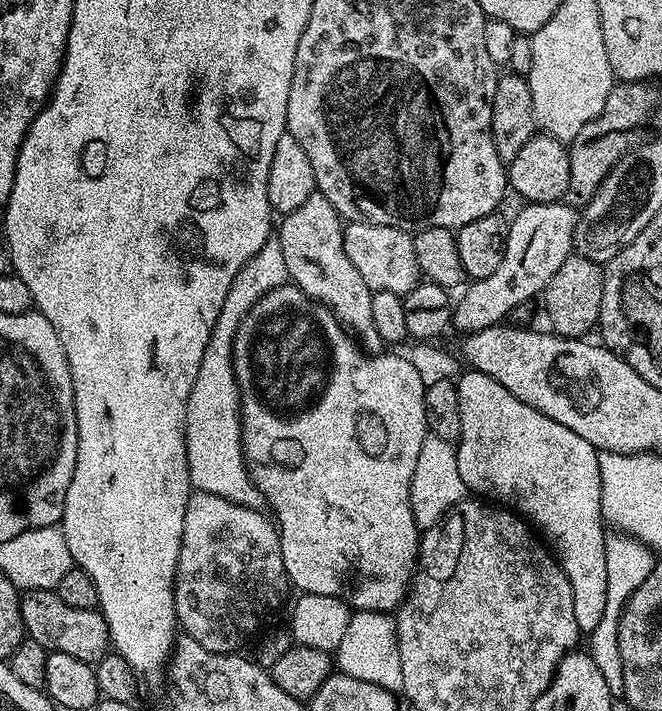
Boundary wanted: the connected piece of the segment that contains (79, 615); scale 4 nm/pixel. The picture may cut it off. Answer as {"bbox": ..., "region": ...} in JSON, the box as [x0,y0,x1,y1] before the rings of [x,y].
{"bbox":[20,590,110,666],"region":[[[30,590],[20,592],[20,609],[27,639],[38,642],[47,652],[70,654],[95,666],[110,651],[108,627],[104,615],[96,608],[78,610],[74,606],[66,606],[66,602],[62,602],[55,591]]]}

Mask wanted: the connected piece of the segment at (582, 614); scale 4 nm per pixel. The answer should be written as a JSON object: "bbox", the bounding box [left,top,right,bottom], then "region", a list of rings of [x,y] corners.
{"bbox":[455,370,606,634],"region":[[[468,370],[461,380],[455,381],[455,385],[461,422],[455,450],[458,474],[462,474],[465,489],[477,497],[507,506],[547,541],[552,555],[570,582],[570,590],[574,594],[574,618],[581,633],[591,634],[606,611],[606,528],[600,515],[598,449],[590,446],[586,438],[578,438],[574,430],[562,426],[562,422],[554,422],[534,410],[534,406],[518,402],[506,386],[498,386],[498,382],[486,374]]]}

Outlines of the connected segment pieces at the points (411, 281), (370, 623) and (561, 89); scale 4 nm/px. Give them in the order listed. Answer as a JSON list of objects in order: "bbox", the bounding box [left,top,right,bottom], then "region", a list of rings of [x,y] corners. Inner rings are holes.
[{"bbox":[343,222,421,296],"region":[[[367,222],[343,225],[344,249],[346,258],[354,262],[358,274],[362,274],[362,282],[373,292],[390,290],[394,294],[403,296],[421,279],[420,271],[414,258],[412,236],[403,228],[382,226]]]},{"bbox":[334,611,402,693],"region":[[[353,611],[346,626],[346,634],[336,647],[334,664],[350,678],[358,678],[388,692],[399,693],[402,689],[402,664],[398,659],[395,619],[386,612]]]},{"bbox":[526,20,614,142],"region":[[[564,20],[562,26],[552,26],[546,22],[536,32],[531,33],[532,61],[526,77],[530,86],[530,102],[532,103],[532,119],[540,124],[545,133],[555,140],[571,142],[591,120],[602,112],[606,106],[606,98],[614,87],[612,67],[606,58],[606,46],[602,38],[602,26],[578,26],[578,20]]]}]

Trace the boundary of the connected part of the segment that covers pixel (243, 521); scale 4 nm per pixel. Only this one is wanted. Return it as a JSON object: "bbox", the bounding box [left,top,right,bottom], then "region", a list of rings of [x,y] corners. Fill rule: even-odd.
{"bbox":[172,492,288,654],"region":[[[196,492],[188,498],[186,518],[182,522],[176,581],[172,587],[176,622],[183,635],[194,638],[198,646],[206,646],[206,650],[211,652],[232,654],[243,649],[240,647],[259,630],[260,619],[284,600],[288,575],[282,562],[280,533],[275,523],[262,513],[226,498],[218,498],[218,494]]]}

